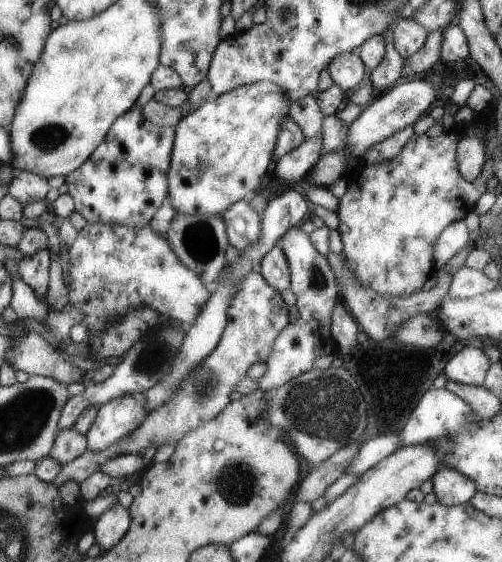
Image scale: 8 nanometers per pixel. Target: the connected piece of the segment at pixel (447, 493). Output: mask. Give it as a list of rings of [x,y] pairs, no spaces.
[[[448,466],[436,471],[433,483],[433,493],[444,505],[464,505],[478,492],[476,483],[470,477]]]

